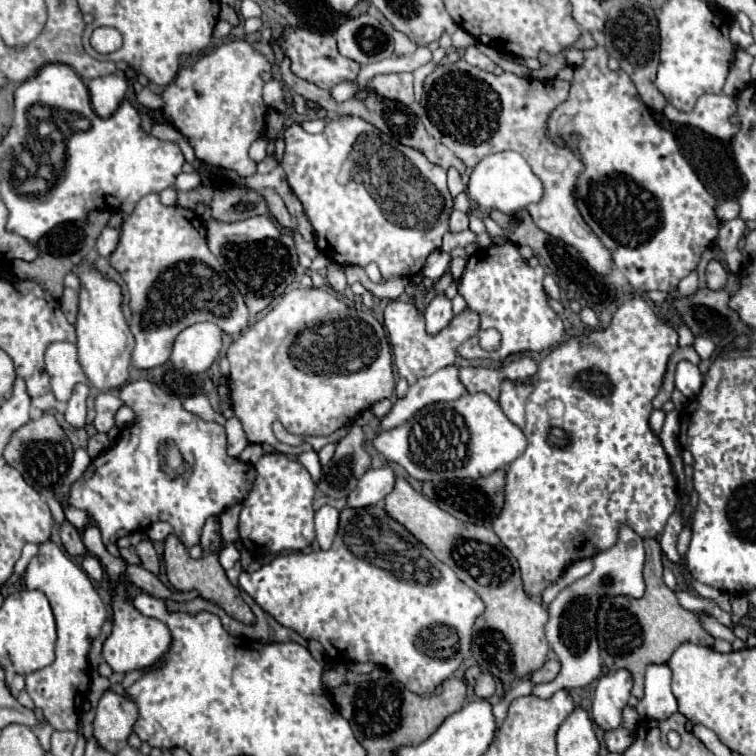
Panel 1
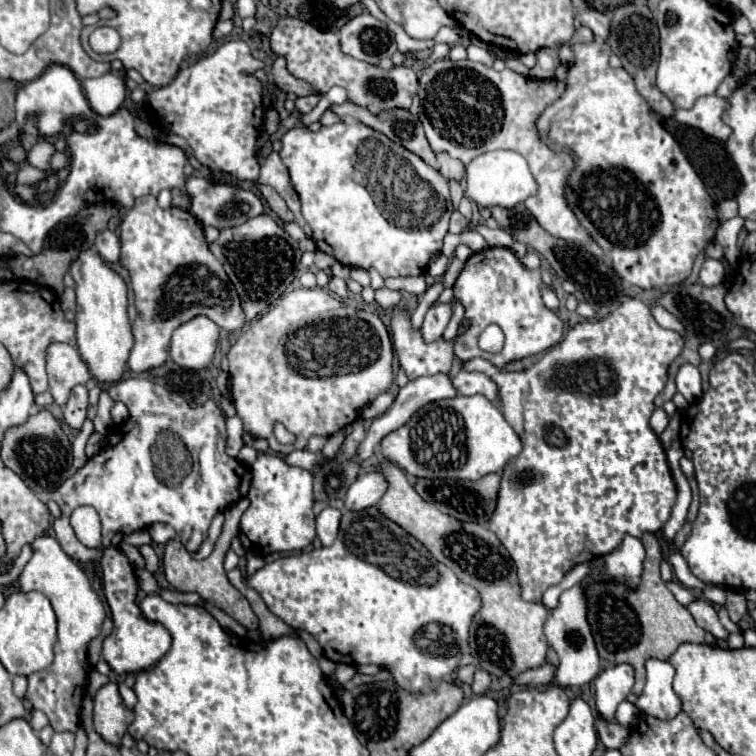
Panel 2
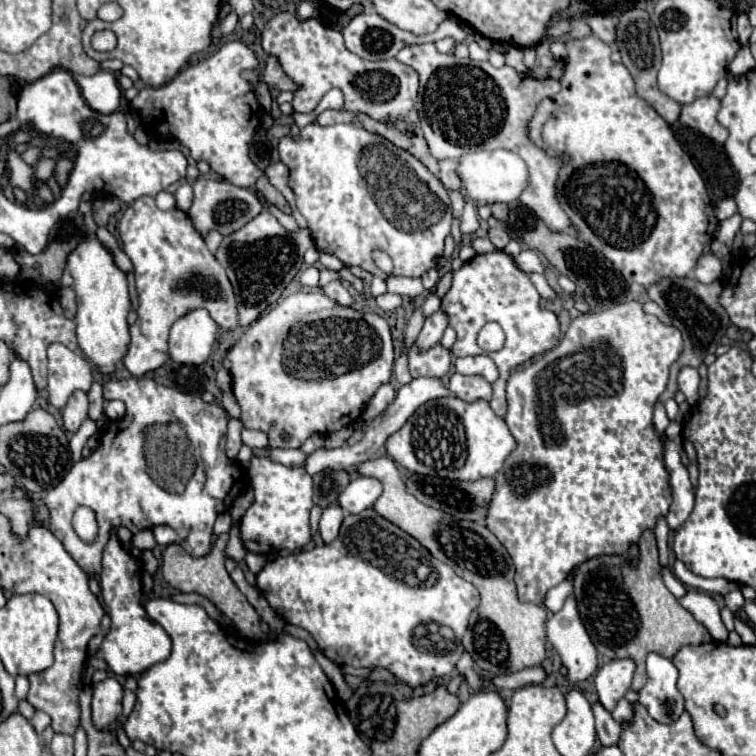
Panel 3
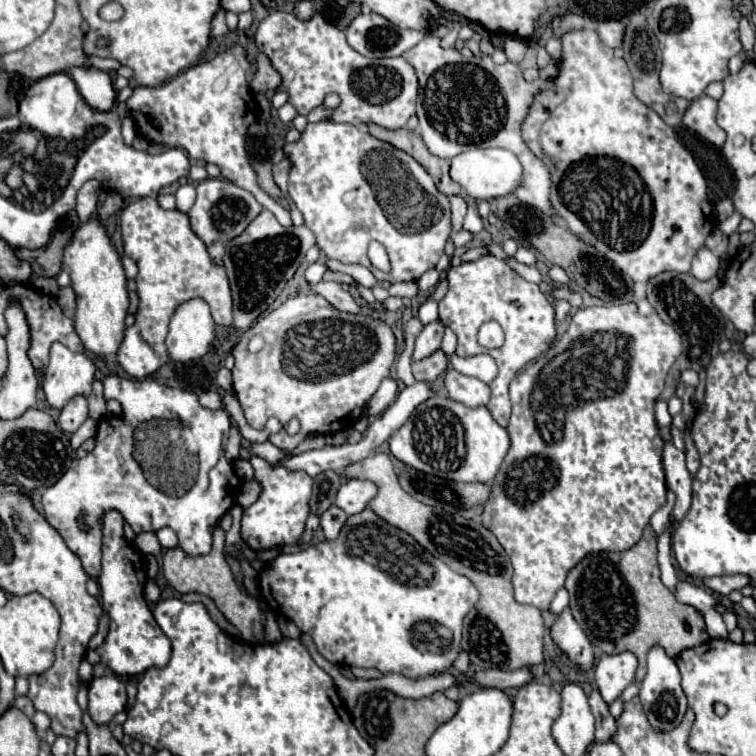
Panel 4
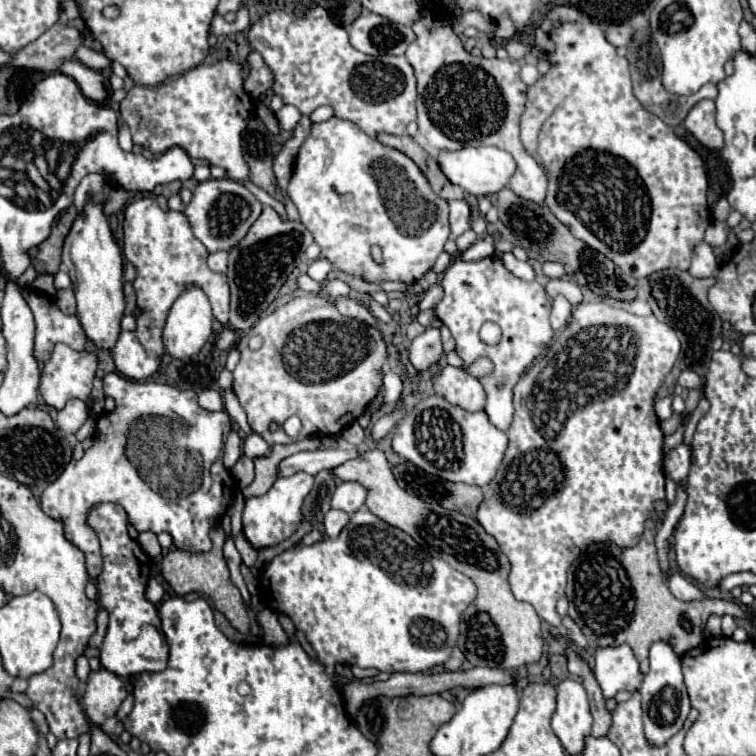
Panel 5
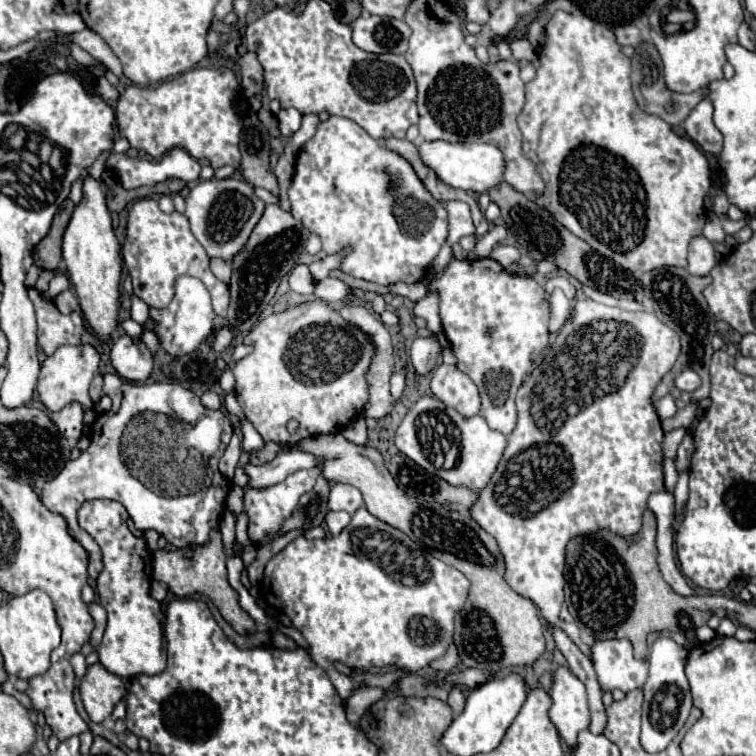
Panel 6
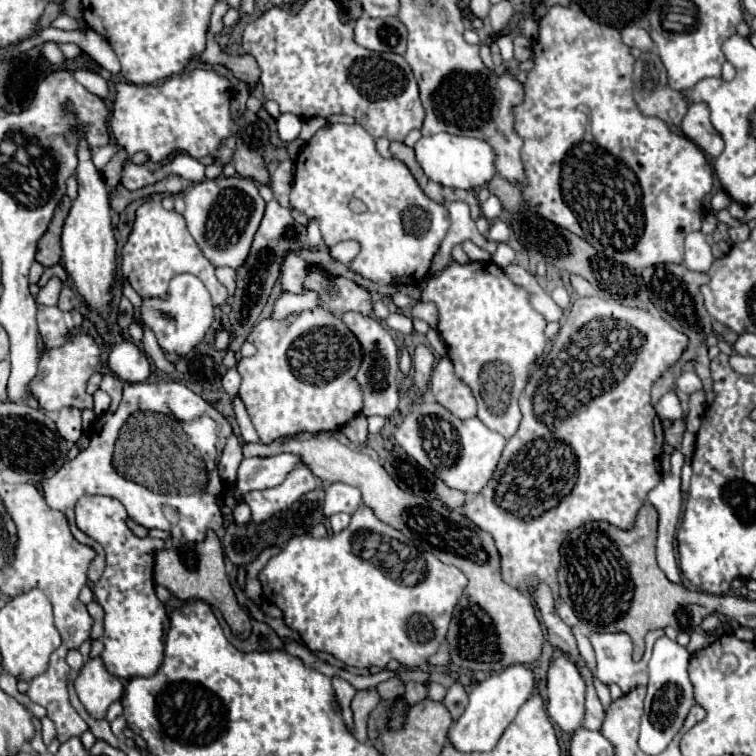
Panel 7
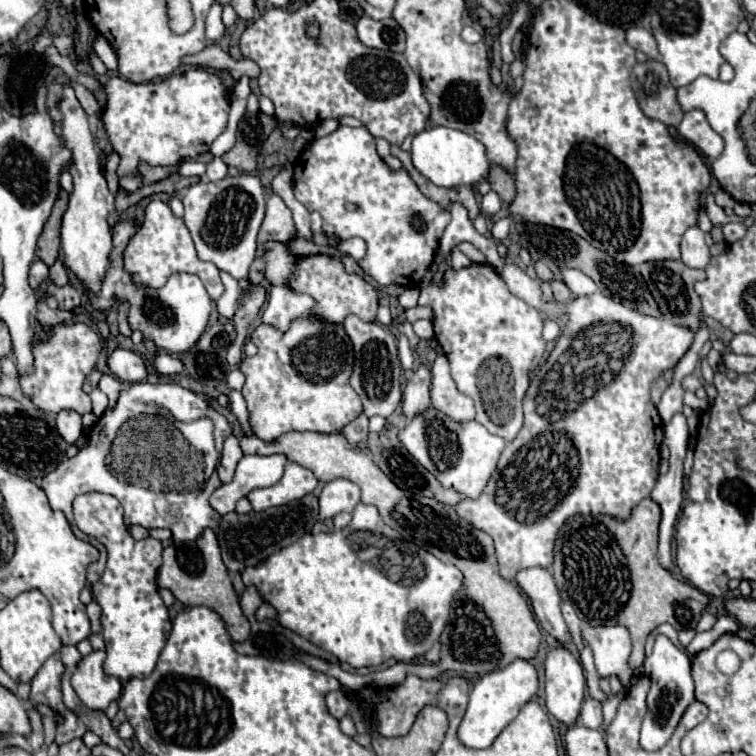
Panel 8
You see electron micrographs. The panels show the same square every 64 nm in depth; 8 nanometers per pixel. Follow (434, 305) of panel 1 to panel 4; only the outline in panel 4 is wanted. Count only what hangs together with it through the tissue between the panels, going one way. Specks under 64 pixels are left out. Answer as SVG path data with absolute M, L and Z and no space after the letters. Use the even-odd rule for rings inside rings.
M434 320L430 324L424 326L424 330L420 332L420 336L416 338L416 348L414 348L414 360L422 360L426 356L430 356L434 350L440 348L442 336L444 336L444 324L440 320Z

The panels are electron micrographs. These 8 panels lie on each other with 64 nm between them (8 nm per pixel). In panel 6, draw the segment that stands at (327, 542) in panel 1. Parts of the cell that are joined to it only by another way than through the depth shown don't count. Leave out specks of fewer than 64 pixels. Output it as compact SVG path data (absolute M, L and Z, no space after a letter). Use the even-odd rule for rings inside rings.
M328 512L326 514L326 526L330 530L332 536L340 534L342 528L346 528L350 522L350 514L348 512Z

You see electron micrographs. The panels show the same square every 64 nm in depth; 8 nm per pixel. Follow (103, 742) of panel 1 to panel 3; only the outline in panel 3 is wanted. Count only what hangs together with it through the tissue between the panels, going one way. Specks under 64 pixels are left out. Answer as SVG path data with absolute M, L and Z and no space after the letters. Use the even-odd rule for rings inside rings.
M106 678L94 686L92 720L98 730L106 730L122 712L122 686L114 678Z

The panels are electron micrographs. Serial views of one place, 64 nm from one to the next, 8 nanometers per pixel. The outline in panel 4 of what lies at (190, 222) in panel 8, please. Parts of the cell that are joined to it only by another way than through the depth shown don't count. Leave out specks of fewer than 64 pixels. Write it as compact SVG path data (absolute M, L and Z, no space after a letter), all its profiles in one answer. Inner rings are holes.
M206 178L196 184L196 202L192 210L188 212L188 218L196 236L208 246L214 240L228 242L236 238L238 234L242 234L244 228L260 214L260 210L262 206L256 202L256 198L248 190L238 188L236 184L224 178Z

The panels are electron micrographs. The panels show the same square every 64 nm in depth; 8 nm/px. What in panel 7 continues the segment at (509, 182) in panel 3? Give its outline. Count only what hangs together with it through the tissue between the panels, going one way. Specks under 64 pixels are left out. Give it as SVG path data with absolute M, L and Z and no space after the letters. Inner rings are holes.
M440 132L436 136L420 138L414 150L416 150L416 160L420 162L426 176L448 188L464 188L464 190L482 188L496 176L496 166L494 166L496 152L484 140Z

